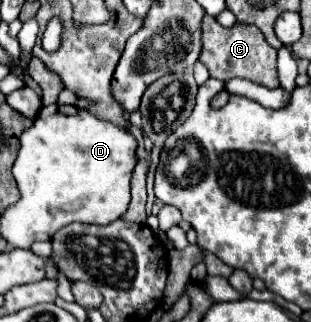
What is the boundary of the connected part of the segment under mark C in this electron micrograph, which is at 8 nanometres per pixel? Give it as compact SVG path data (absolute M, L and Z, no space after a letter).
M212 16L202 20L202 50L198 58L210 72L212 78L228 82L232 78L246 78L266 88L278 88L278 70L276 70L276 50L264 40L264 34L252 24L236 22L230 28L220 26Z

